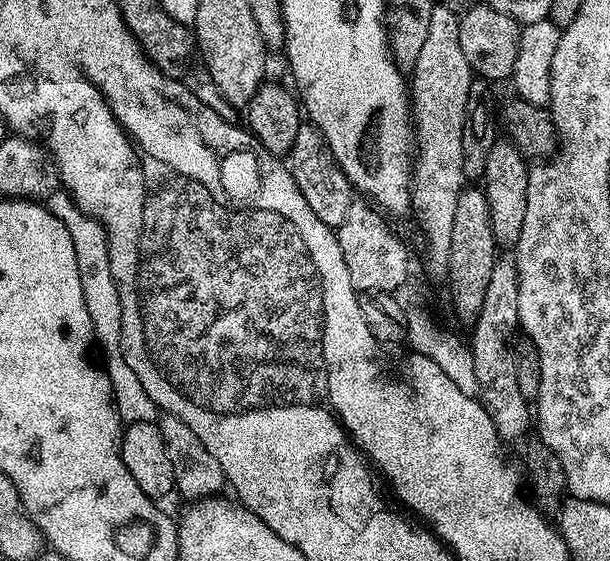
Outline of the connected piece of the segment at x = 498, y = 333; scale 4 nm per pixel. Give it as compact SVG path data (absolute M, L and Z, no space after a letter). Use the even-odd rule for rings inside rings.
M496 258L493 273L489 276L489 285L485 288L485 301L481 301L481 313L475 319L471 331L469 348L480 382L478 400L489 413L499 438L504 441L519 439L527 431L527 422L533 419L529 401L521 397L517 386L517 365L511 352L511 340L517 334L519 314L517 313L517 285L519 274L510 258Z

